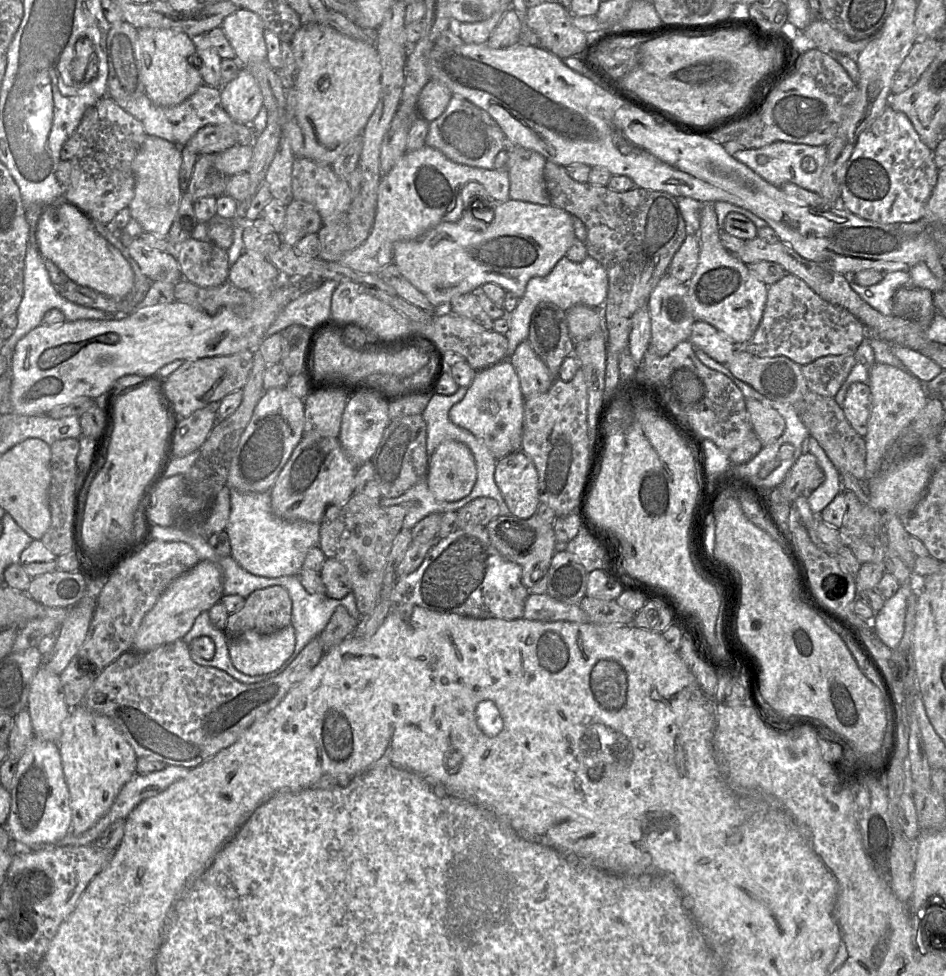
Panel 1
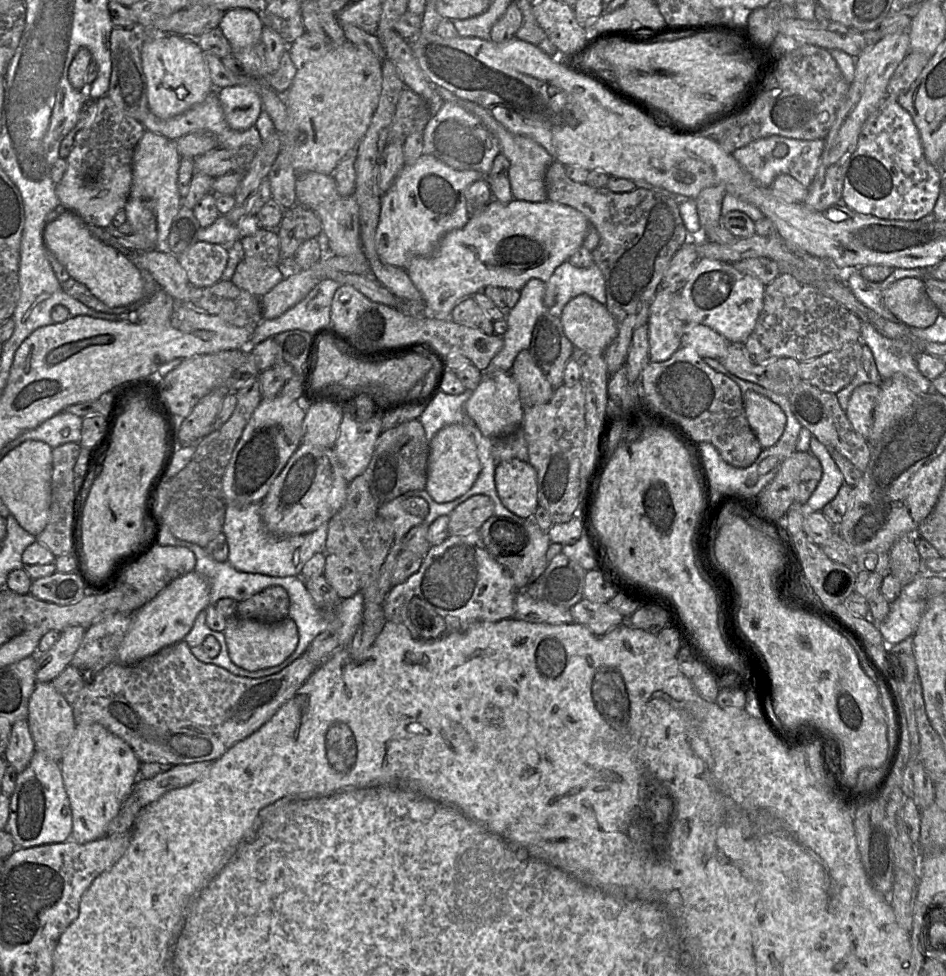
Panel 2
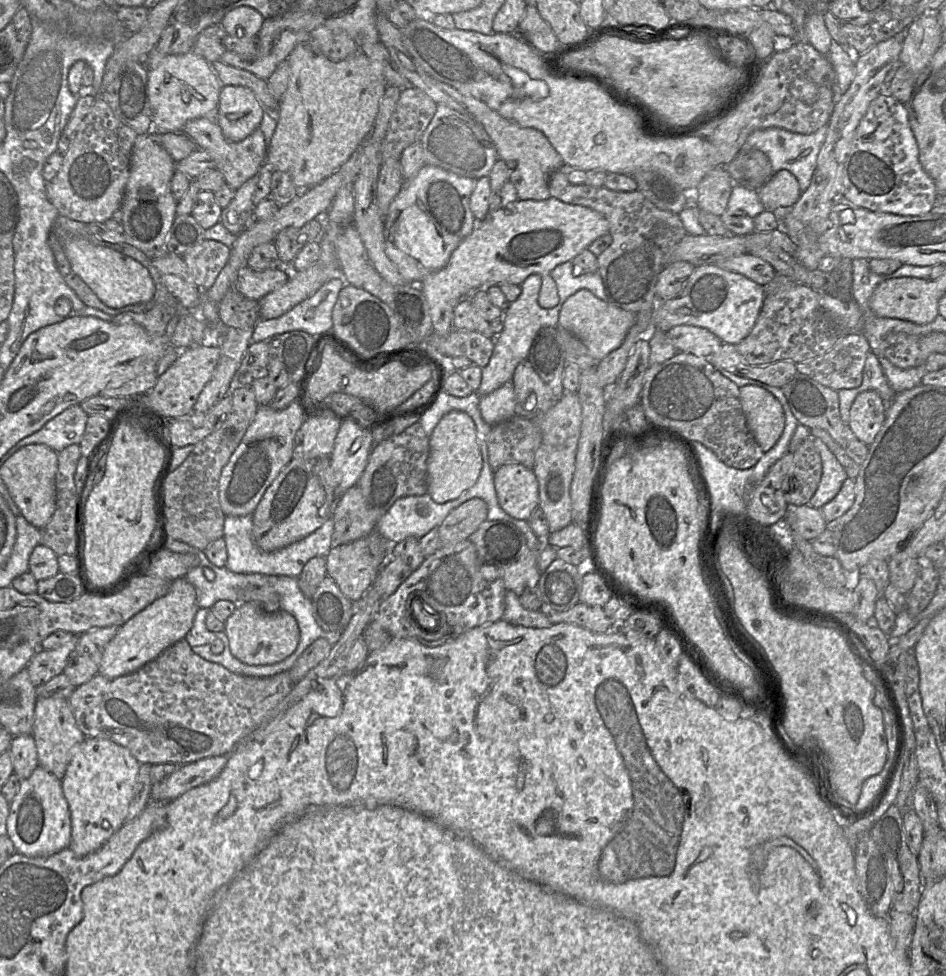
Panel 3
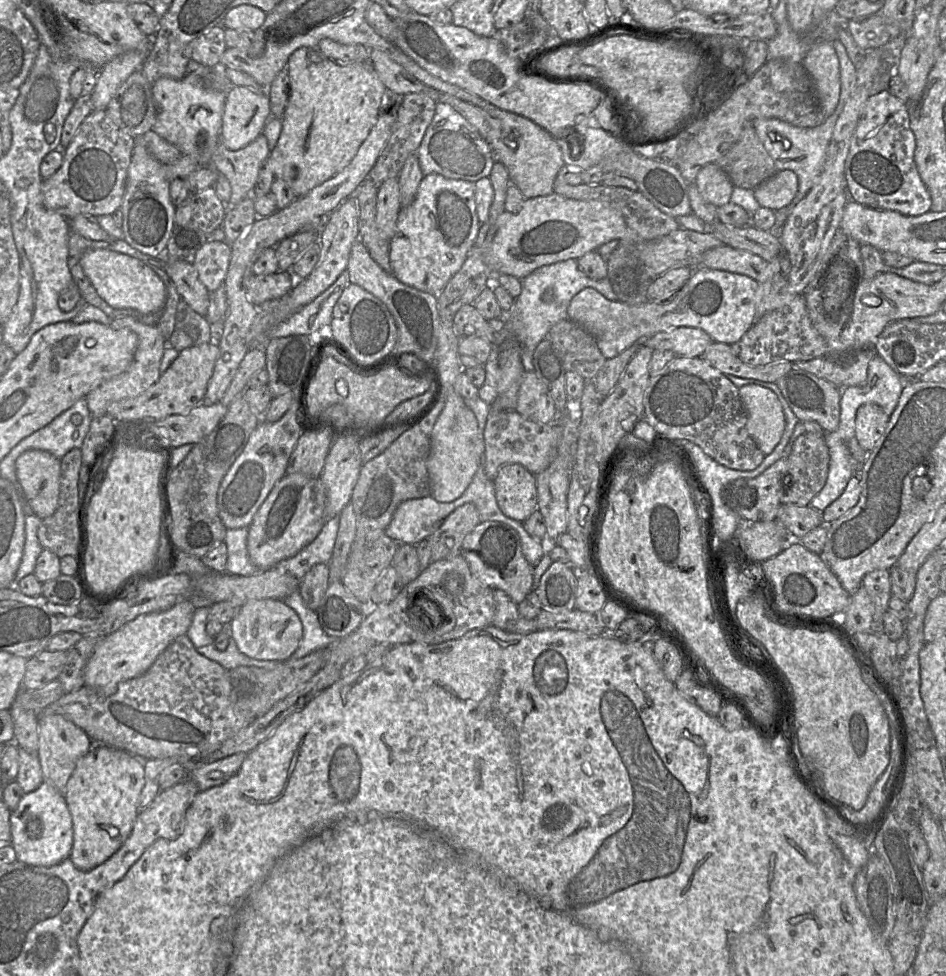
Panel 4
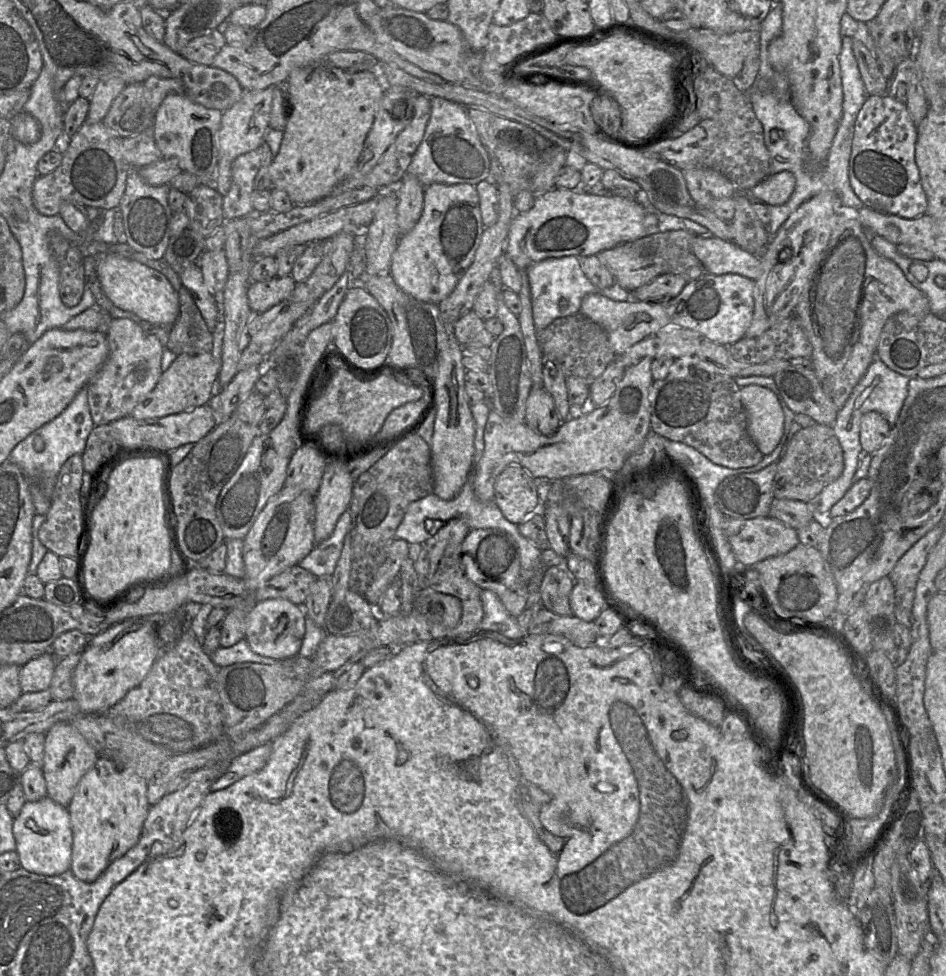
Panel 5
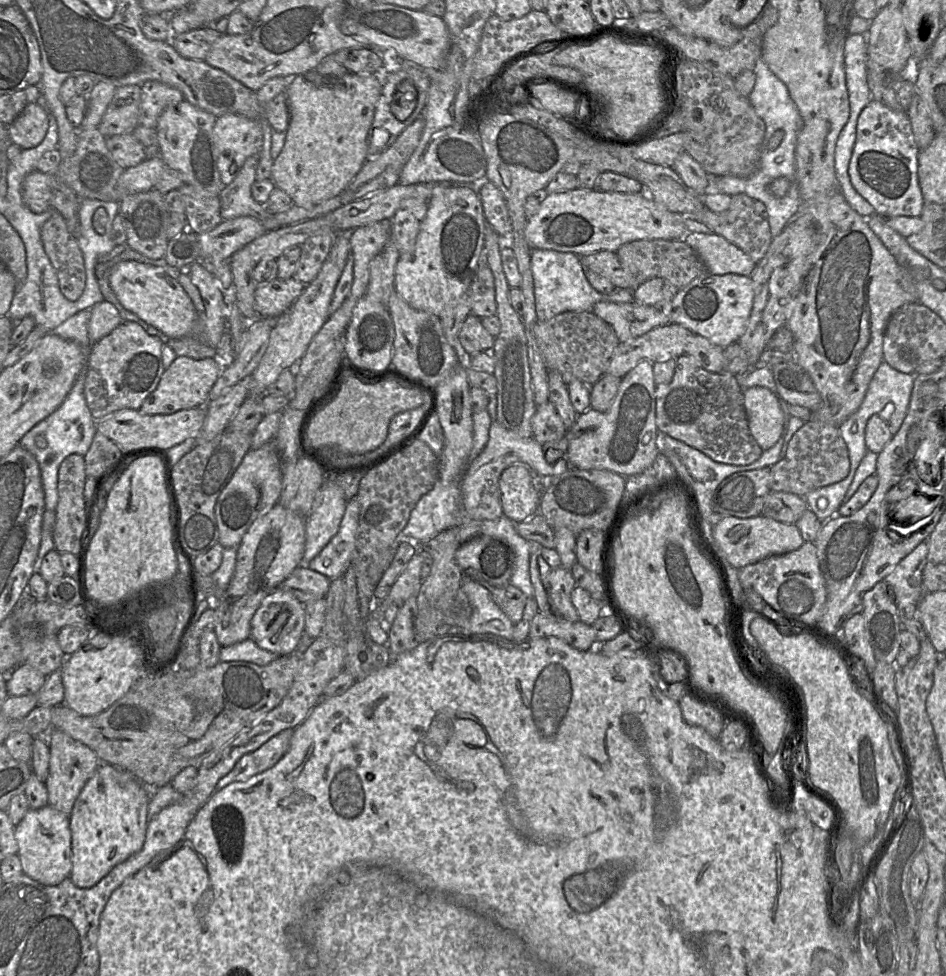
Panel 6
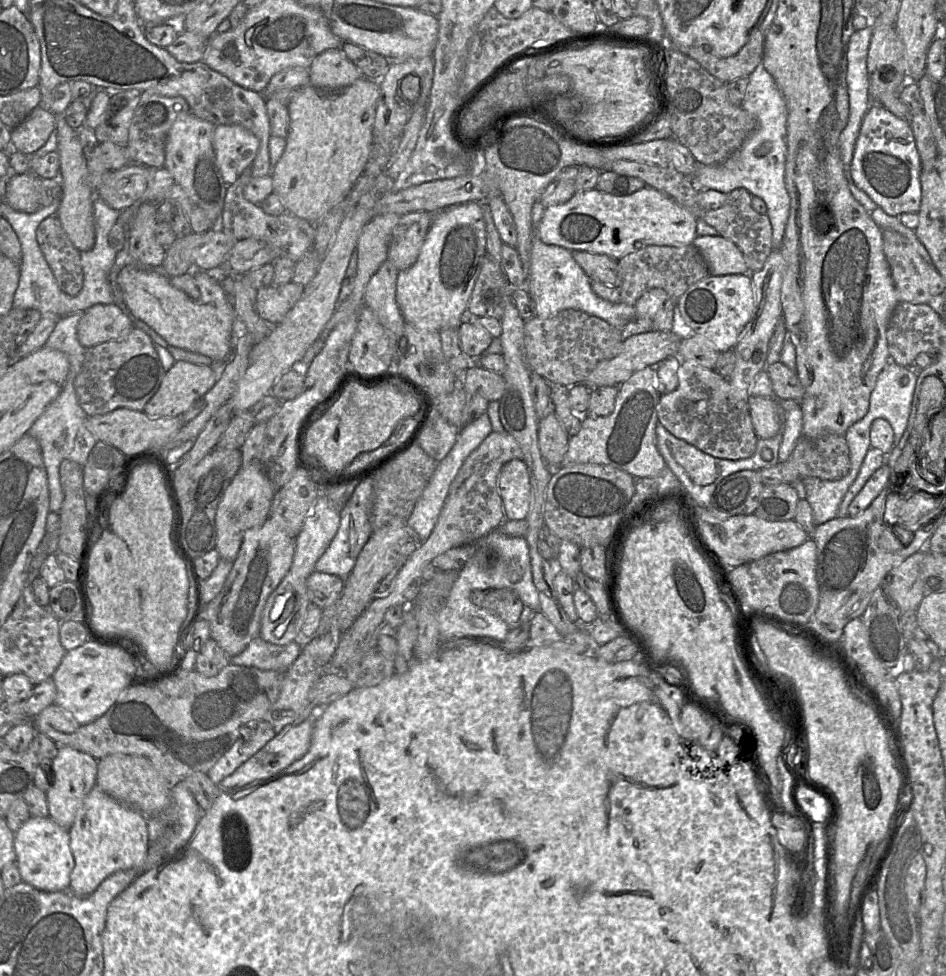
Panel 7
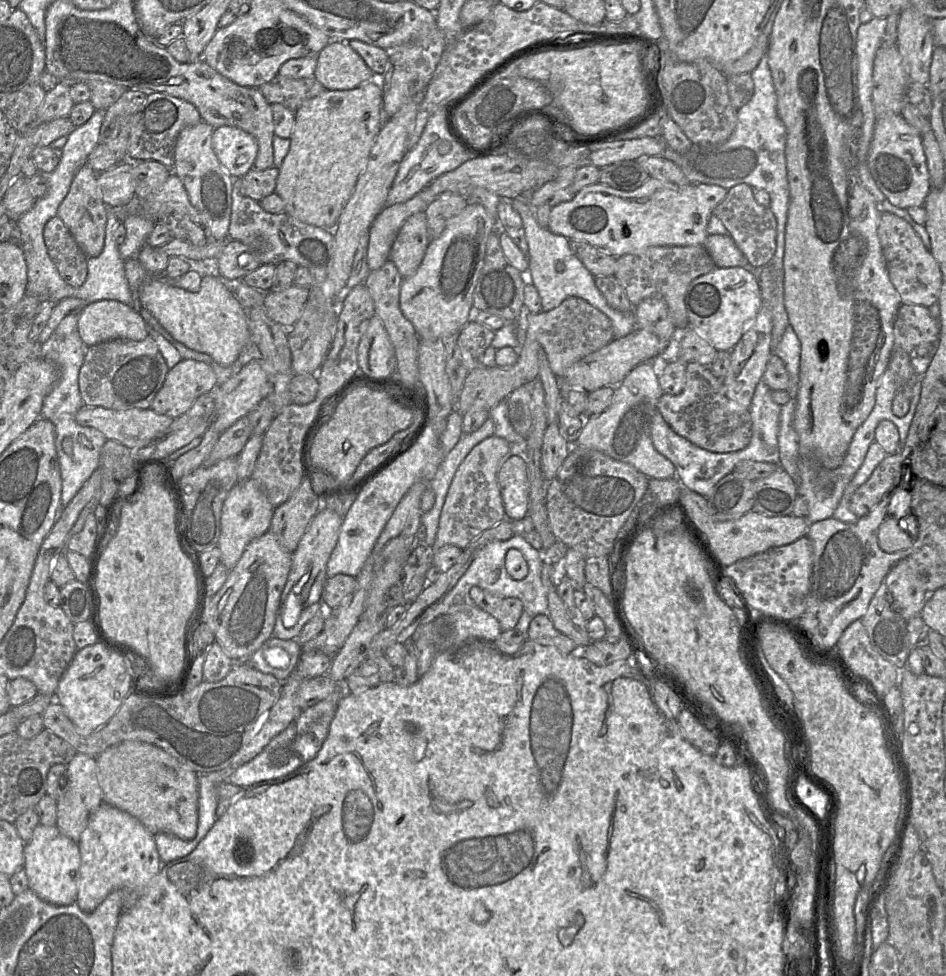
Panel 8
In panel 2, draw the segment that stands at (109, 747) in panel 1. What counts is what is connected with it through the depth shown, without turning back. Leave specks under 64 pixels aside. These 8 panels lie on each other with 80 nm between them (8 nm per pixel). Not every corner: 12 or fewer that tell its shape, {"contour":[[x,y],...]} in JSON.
{"contour":[[76,724],[59,762],[71,840],[106,835],[141,762],[100,724]]}

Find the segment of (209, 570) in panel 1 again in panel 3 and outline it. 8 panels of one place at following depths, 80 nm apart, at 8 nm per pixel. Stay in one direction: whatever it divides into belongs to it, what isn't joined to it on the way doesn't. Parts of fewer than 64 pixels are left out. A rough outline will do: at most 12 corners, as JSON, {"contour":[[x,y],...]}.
{"contour":[[174,580],[119,628],[98,674],[130,674],[185,638],[199,609]]}

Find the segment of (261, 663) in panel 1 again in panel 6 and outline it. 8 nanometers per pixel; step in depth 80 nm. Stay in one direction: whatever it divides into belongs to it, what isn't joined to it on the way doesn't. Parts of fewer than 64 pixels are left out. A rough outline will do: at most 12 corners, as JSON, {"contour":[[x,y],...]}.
{"contour":[[277,588],[251,619],[251,635],[278,656],[297,651],[305,609]]}

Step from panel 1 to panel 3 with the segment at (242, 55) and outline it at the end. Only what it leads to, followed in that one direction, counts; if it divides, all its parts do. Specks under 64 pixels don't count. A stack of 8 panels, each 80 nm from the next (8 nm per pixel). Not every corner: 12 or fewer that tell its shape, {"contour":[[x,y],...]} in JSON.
{"contour":[[240,6],[220,22],[226,34],[257,36],[264,17]]}

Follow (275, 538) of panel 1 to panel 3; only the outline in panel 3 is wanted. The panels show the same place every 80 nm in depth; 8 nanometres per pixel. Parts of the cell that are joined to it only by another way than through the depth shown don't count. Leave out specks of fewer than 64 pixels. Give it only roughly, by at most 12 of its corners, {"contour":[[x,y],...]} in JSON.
{"contour":[[252,515],[226,516],[226,567],[298,578],[332,548],[330,518],[305,538],[264,551]]}

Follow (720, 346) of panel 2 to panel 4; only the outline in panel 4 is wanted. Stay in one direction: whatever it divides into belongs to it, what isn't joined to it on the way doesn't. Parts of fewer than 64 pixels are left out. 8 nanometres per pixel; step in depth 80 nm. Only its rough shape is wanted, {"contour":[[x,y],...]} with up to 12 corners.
{"contour":[[678,327],[641,344],[701,357],[712,338],[700,328]]}

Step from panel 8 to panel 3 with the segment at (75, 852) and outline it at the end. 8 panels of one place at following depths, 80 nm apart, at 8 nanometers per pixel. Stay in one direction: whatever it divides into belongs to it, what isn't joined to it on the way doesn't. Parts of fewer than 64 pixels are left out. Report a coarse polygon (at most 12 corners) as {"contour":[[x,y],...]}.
{"contour":[[38,765],[21,780],[6,825],[16,852],[69,847],[62,782]]}

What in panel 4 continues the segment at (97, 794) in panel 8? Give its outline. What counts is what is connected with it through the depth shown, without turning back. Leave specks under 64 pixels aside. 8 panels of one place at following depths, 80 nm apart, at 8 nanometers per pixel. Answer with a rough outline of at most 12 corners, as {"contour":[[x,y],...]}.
{"contour":[[38,713],[43,780],[64,796],[90,737],[59,714]]}

